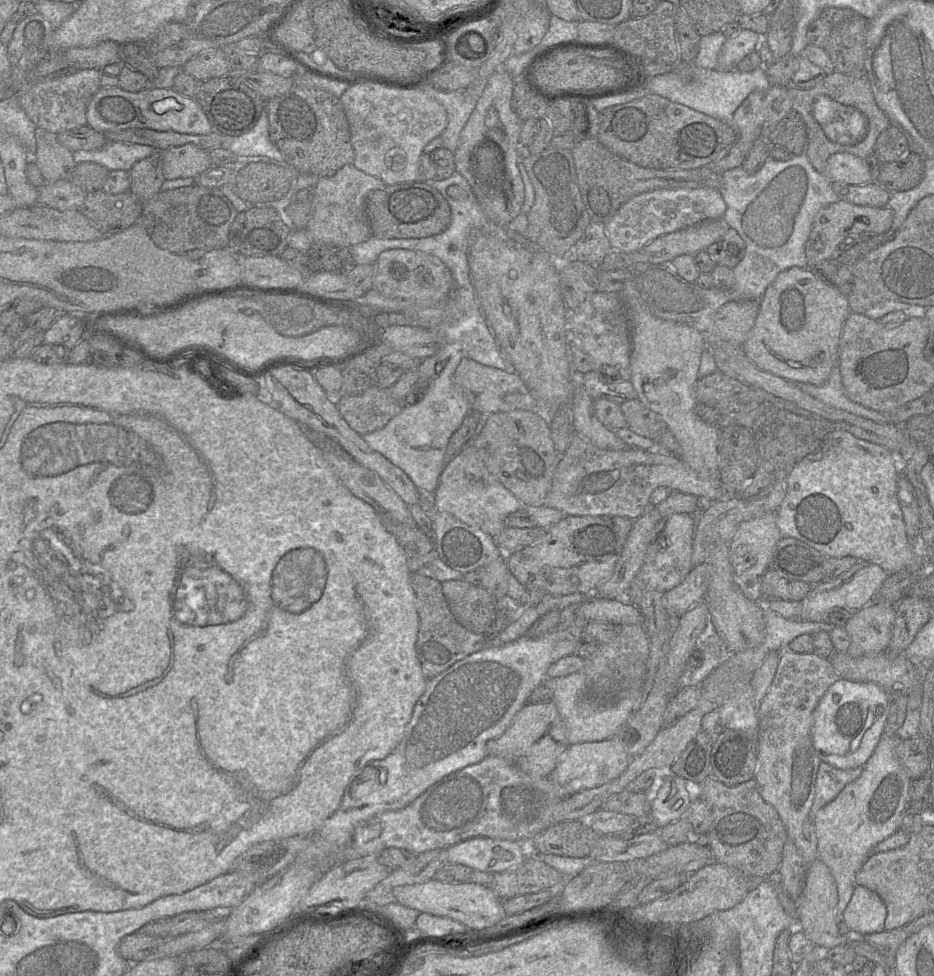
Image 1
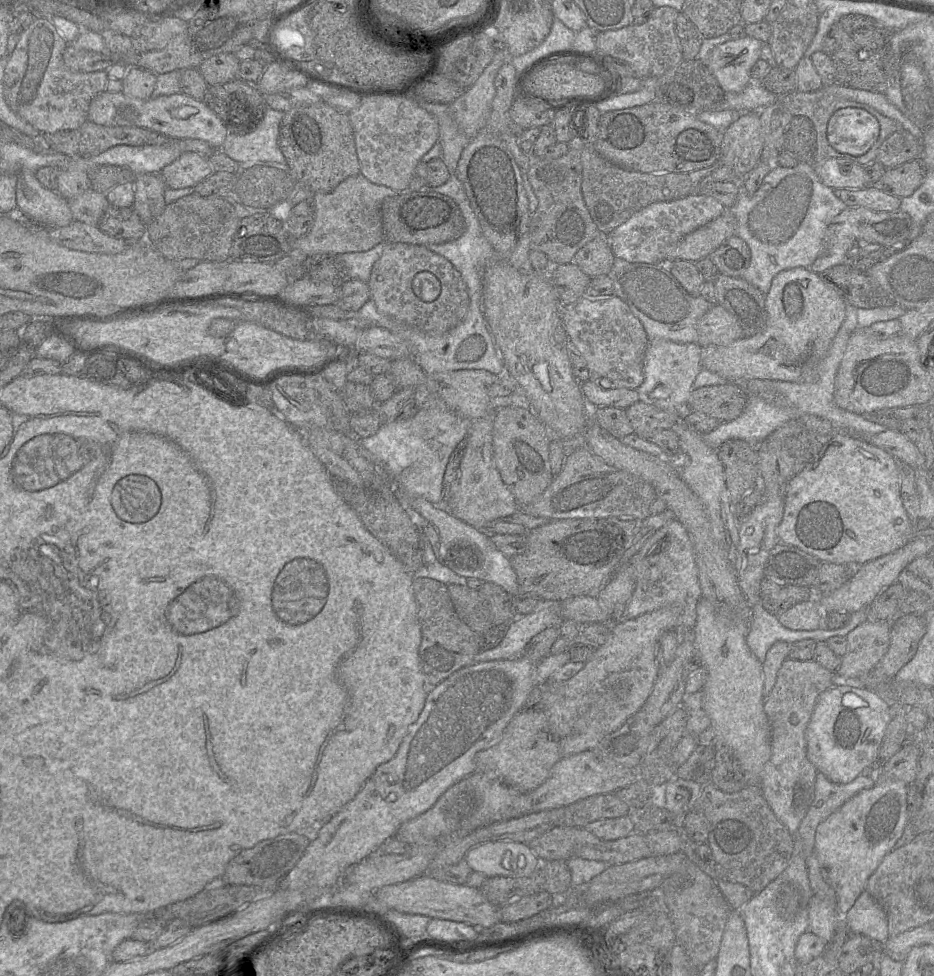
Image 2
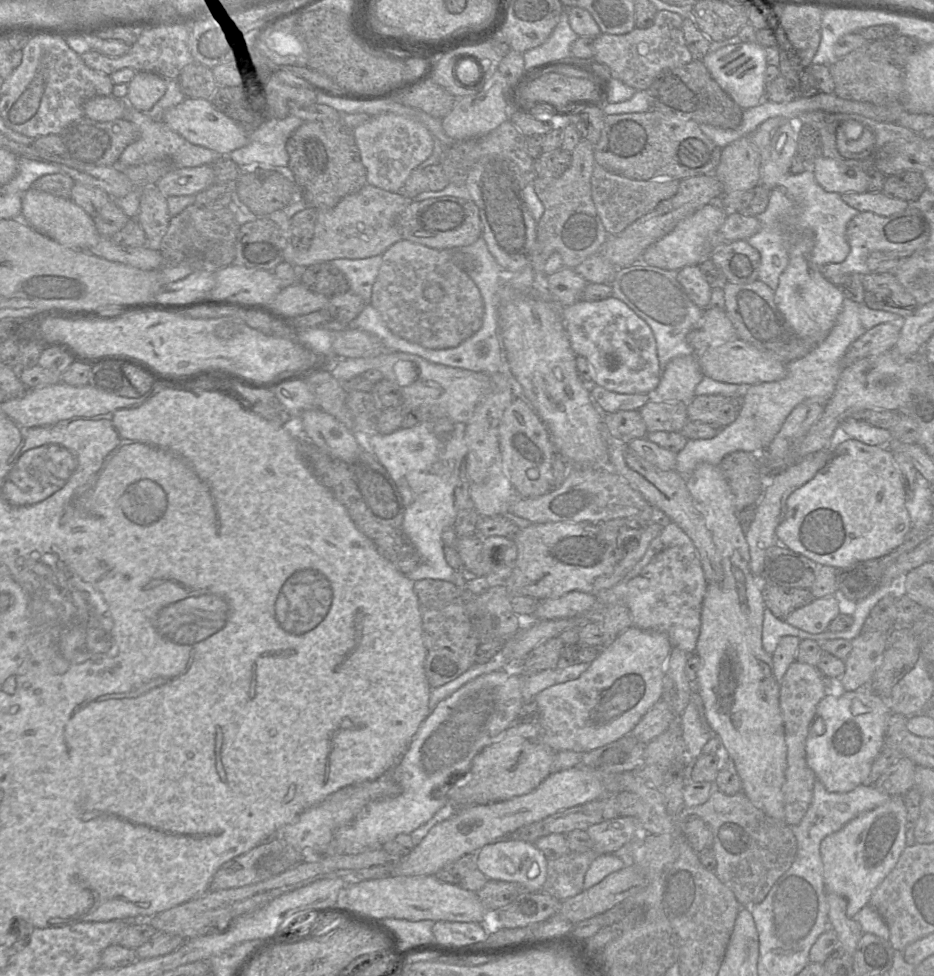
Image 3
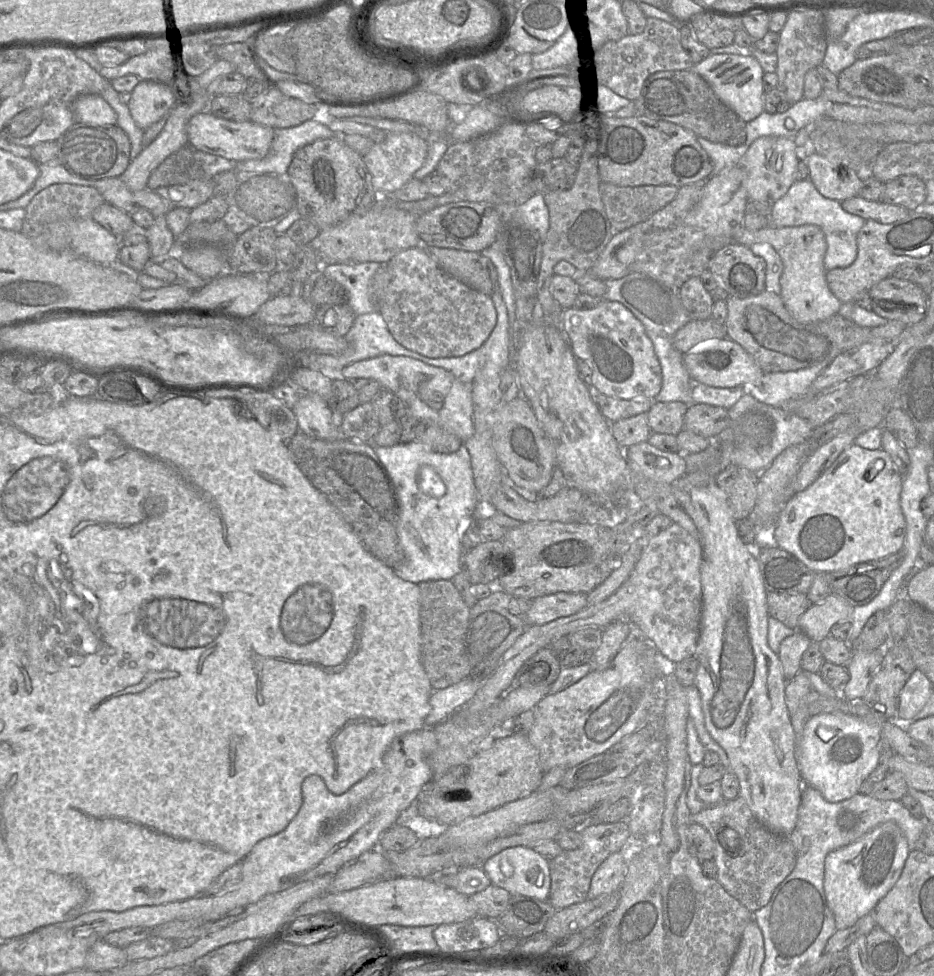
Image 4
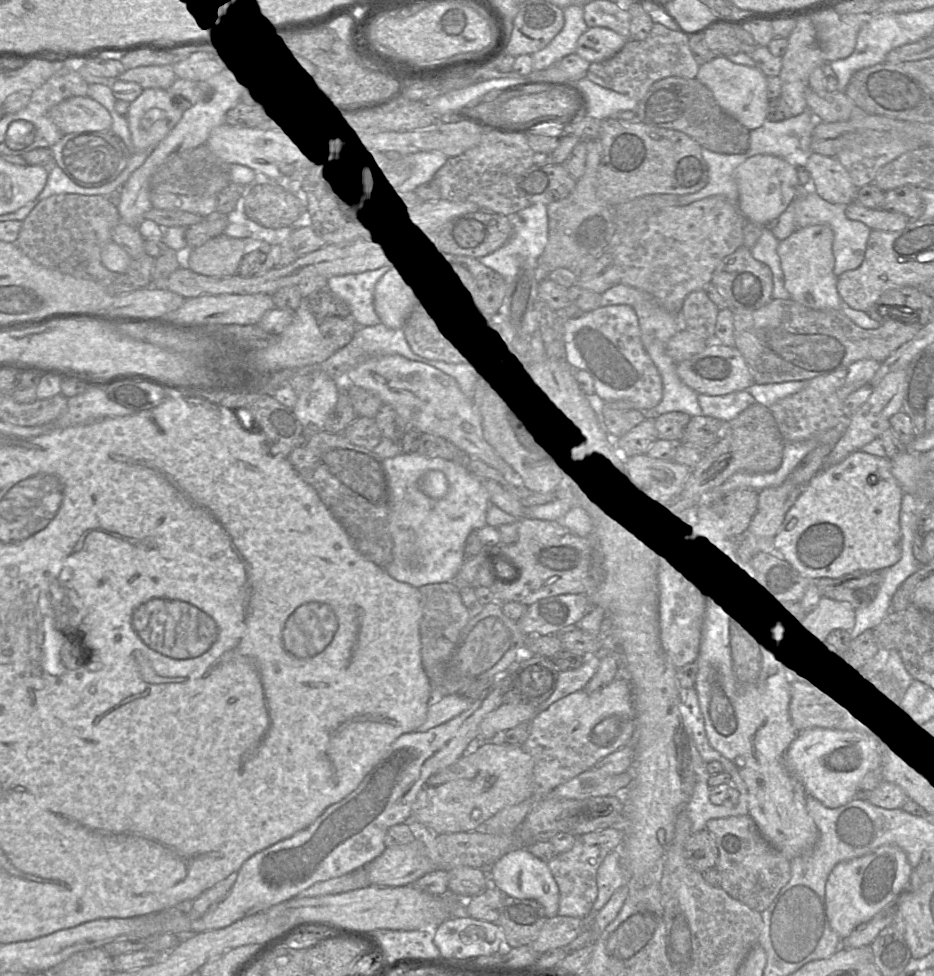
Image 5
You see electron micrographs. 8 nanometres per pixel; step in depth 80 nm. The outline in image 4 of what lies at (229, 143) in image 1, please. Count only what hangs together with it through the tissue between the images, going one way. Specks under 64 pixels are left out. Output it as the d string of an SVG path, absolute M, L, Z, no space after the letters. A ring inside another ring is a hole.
M313 119L289 128L274 128L274 137L268 154L259 160L239 161L237 171L254 174L277 174L286 178L294 153L318 139L337 137L343 140L346 133L335 132Z

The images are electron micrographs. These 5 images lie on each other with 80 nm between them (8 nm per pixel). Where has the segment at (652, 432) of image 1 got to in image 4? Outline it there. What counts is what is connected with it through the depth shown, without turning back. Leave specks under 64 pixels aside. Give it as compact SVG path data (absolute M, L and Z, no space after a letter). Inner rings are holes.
M680 401L654 402L647 411L652 432L678 435L684 429L688 406Z

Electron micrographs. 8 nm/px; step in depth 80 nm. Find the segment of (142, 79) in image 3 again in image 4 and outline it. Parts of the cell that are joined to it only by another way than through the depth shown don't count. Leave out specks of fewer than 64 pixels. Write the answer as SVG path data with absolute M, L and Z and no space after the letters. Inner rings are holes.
M140 80L127 104L136 125L146 130L170 113L176 103L167 84Z

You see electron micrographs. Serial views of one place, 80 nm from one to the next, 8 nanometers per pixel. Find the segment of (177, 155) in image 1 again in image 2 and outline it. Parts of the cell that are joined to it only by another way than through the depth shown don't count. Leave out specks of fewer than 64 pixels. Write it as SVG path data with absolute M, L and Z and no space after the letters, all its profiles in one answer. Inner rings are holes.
M186 151L165 166L161 175L166 187L182 189L197 185L213 172L209 159L196 152Z

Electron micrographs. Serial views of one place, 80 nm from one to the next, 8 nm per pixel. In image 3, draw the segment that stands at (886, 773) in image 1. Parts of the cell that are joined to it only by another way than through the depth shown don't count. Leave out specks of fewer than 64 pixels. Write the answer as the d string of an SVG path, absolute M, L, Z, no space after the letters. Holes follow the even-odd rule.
M891 797L884 804L864 812L848 822L841 830L825 837L820 845L823 863L823 877L827 892L835 893L846 901L846 915L849 918L868 905L873 891L895 867L906 846L908 814L903 797Z

